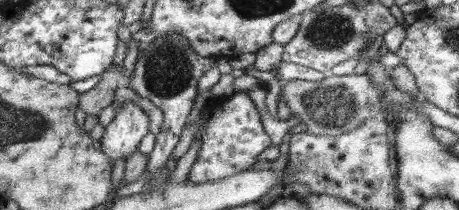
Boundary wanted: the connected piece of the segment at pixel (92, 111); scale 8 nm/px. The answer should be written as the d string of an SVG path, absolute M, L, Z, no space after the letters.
M112 64L112 68L103 73L103 79L93 89L80 94L79 110L83 116L99 116L104 108L112 105L115 101L113 90L116 90L118 80L125 75L124 66L118 68Z

